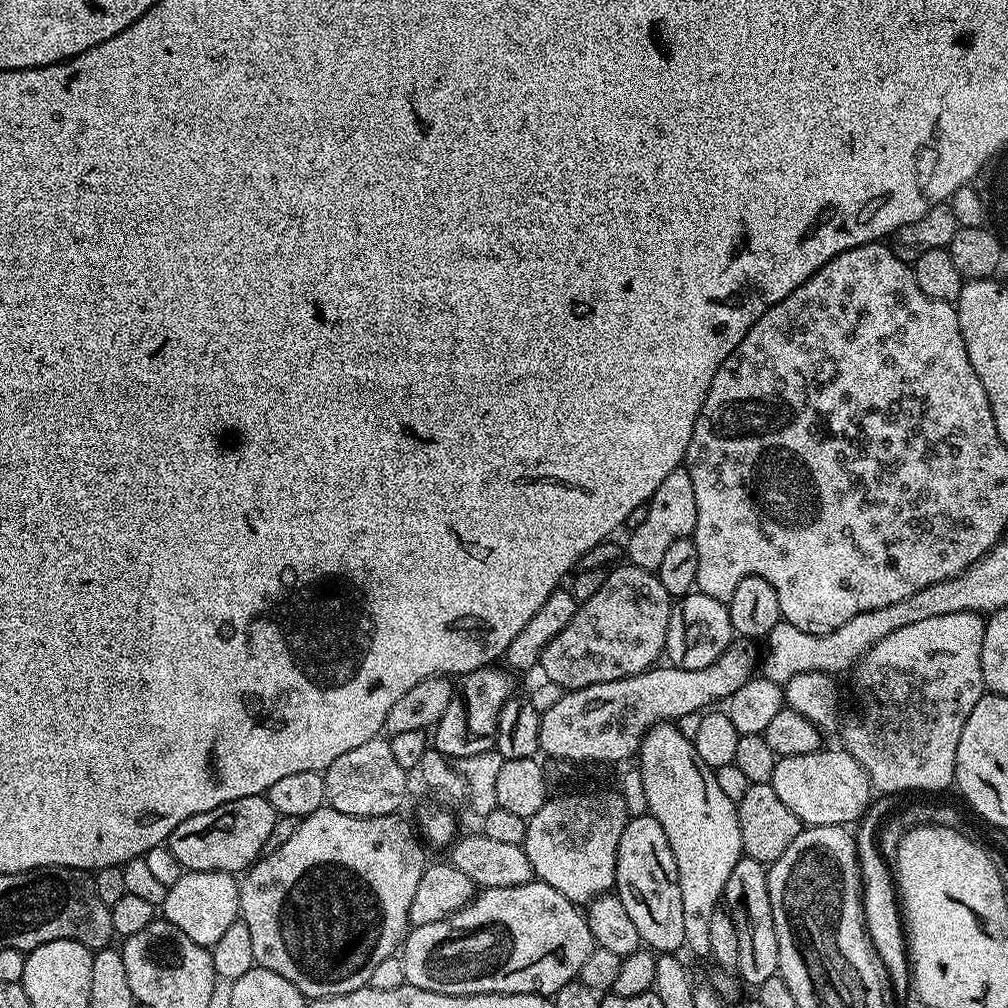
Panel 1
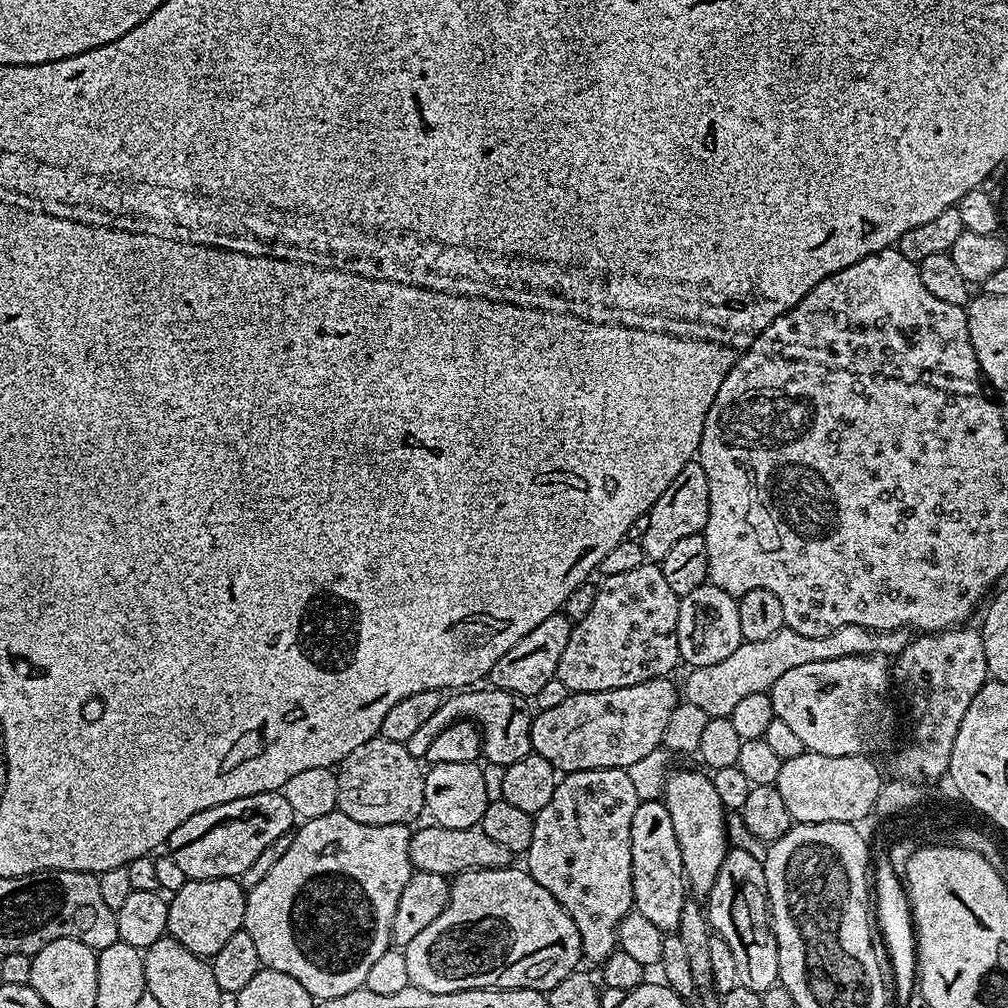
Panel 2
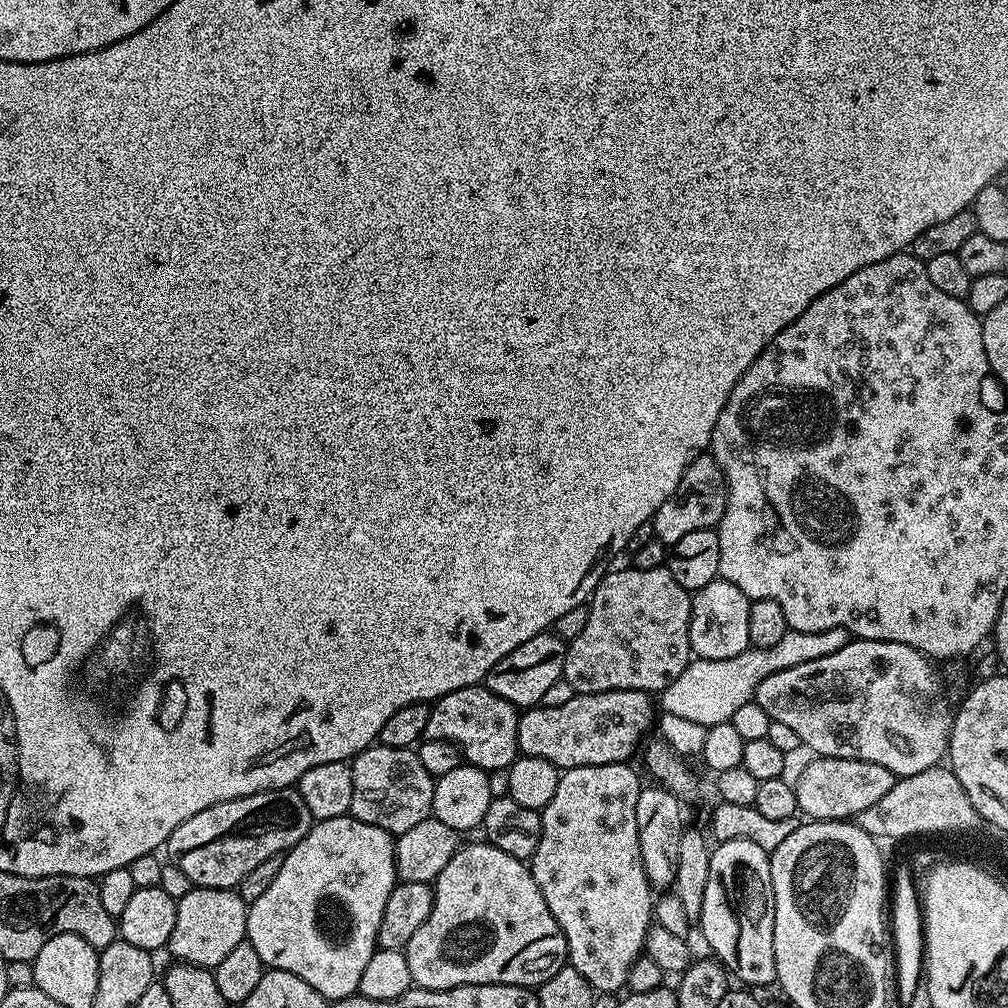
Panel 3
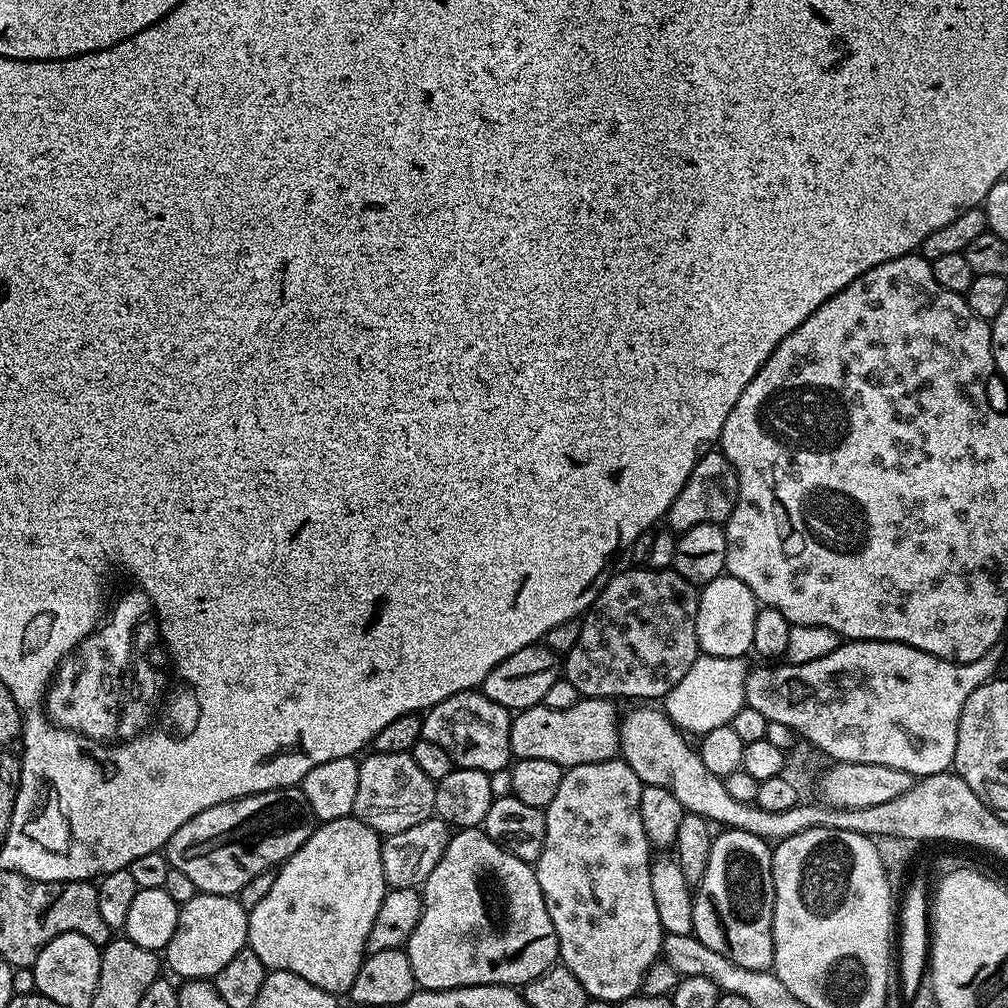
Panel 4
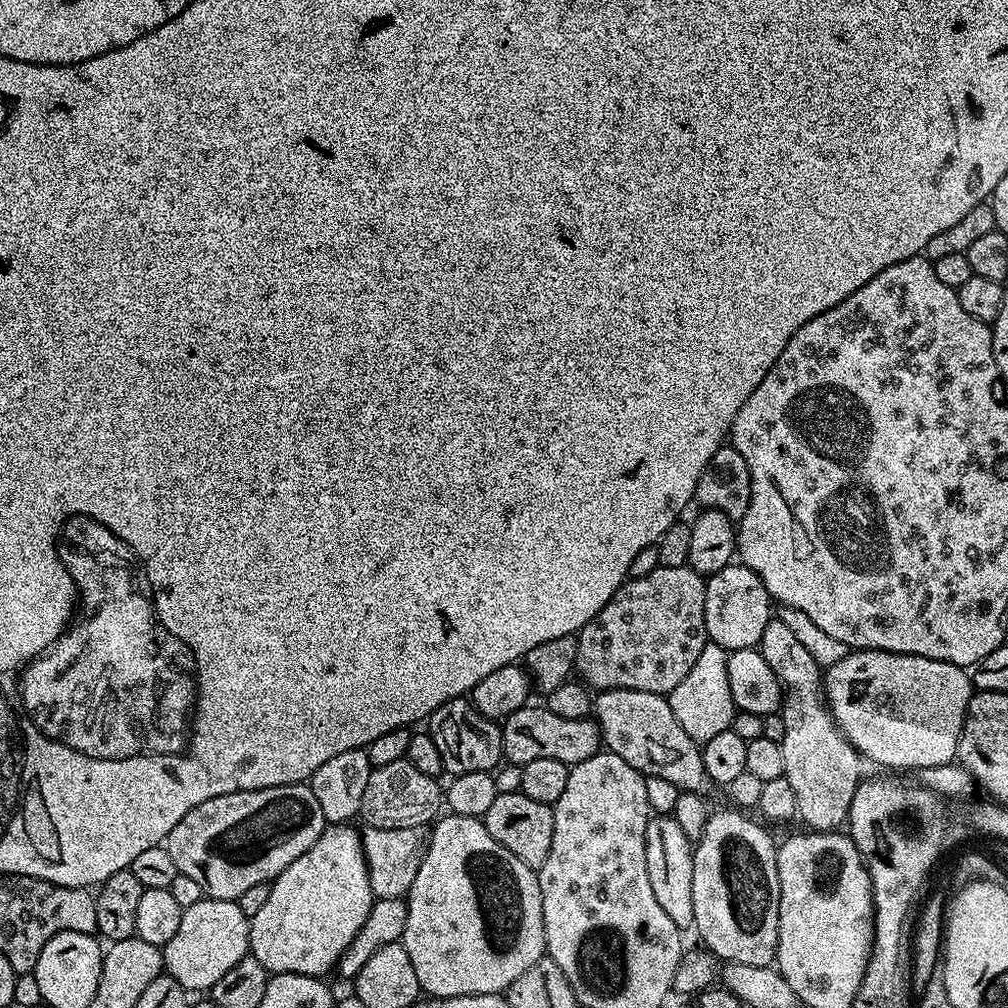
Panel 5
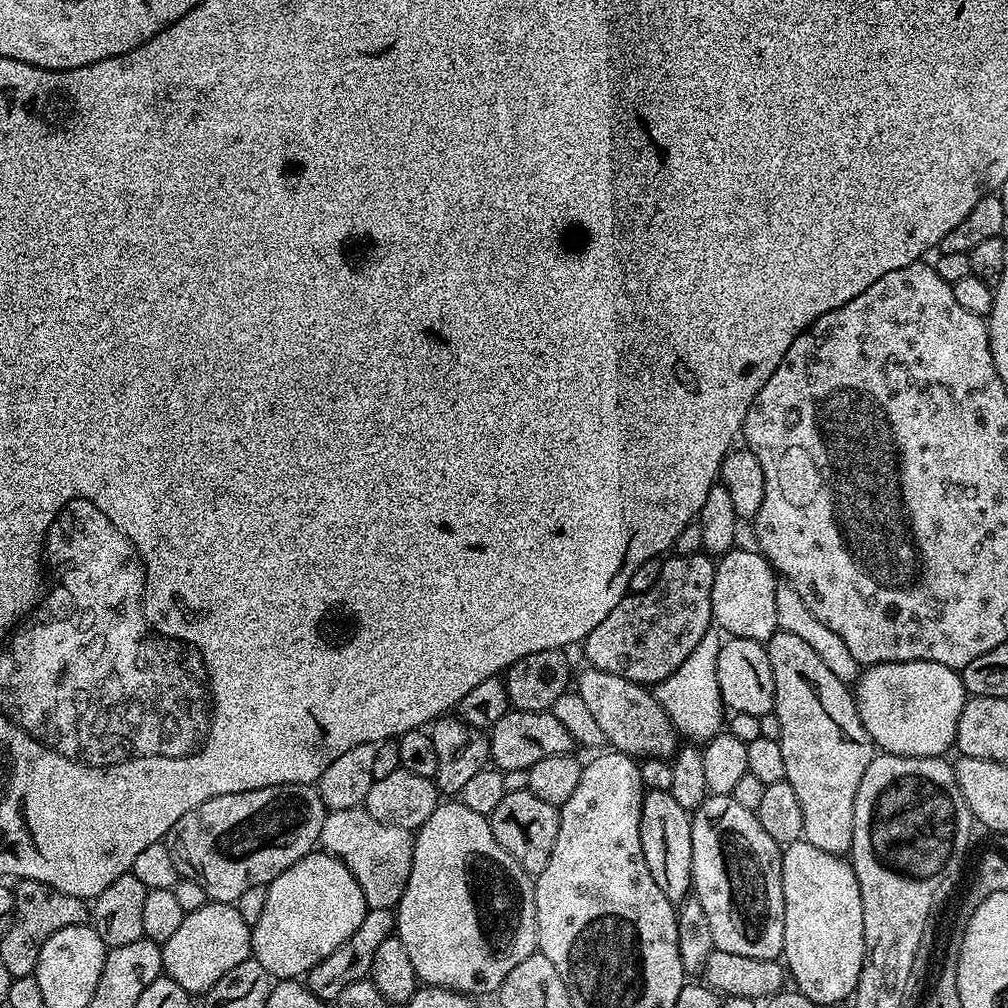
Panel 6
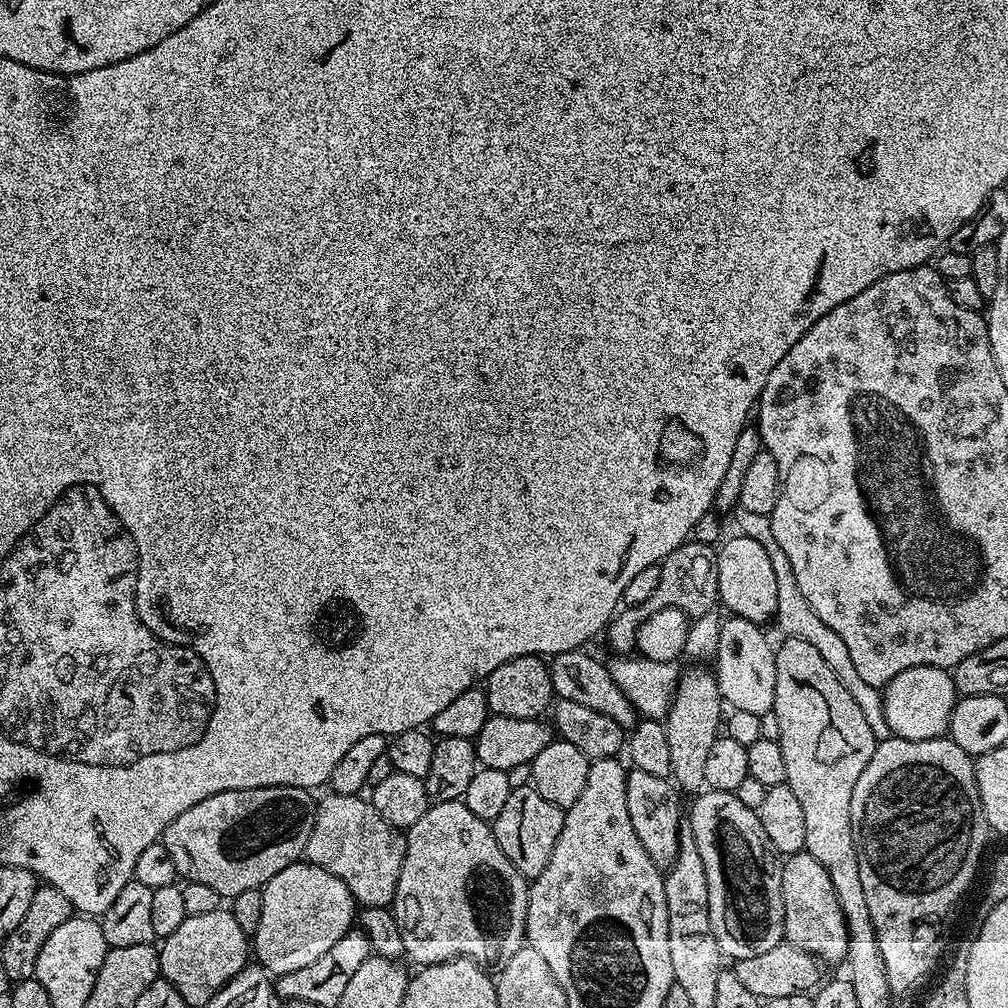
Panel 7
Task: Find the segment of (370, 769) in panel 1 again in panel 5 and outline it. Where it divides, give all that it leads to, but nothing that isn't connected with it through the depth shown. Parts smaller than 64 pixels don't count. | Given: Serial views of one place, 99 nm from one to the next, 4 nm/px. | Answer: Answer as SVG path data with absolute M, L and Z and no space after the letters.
M407 758L390 762L390 766L373 768L366 794L362 794L359 819L369 828L409 828L428 826L442 812L442 784L437 777L422 774Z

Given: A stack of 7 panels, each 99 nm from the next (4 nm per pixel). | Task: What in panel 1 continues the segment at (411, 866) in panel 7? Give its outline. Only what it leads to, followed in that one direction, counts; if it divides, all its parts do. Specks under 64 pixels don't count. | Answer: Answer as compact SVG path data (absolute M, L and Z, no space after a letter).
M533 878L522 886L498 886L477 891L465 908L459 908L451 916L412 928L404 937L402 959L406 966L407 983L422 990L447 996L497 992L552 998L558 990L562 990L562 986L566 986L566 982L579 977L582 962L586 962L593 947L587 915L558 890L554 890L554 886Z

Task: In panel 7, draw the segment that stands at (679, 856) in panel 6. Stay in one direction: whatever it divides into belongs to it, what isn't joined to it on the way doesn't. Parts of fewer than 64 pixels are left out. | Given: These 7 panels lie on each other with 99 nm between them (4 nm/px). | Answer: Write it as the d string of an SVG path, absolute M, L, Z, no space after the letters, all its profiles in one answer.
M637 768L628 772L626 810L630 814L630 823L634 825L634 834L638 834L638 842L642 842L646 854L650 854L650 858L662 870L669 868L678 854L682 823L679 795L681 796L681 793L671 779L663 780Z

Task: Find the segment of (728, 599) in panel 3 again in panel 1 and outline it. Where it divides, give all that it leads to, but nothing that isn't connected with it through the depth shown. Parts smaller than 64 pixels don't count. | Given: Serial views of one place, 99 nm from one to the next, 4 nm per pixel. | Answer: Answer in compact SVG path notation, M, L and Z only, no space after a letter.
M693 590L679 597L672 605L670 626L666 630L666 660L673 668L682 670L702 670L710 666L734 642L734 633L728 605L710 594Z

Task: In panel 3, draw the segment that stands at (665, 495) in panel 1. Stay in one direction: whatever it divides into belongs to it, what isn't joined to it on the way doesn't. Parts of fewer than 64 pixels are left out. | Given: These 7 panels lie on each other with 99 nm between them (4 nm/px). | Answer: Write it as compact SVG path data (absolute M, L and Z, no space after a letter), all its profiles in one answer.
M710 454L694 458L694 462L686 466L686 474L682 474L682 482L678 482L674 494L670 494L670 498L666 498L652 516L656 539L665 546L671 546L686 538L686 534L694 534L694 530L715 529L726 510L727 501L728 483L722 474L722 466L718 466Z

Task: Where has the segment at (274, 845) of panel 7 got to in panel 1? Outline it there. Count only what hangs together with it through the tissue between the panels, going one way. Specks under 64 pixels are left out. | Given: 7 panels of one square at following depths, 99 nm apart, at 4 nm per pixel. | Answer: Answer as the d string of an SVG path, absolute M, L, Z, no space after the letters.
M267 795L247 796L184 817L184 821L168 835L166 843L174 858L178 858L181 869L240 874L260 859L276 819L276 811L270 806Z

